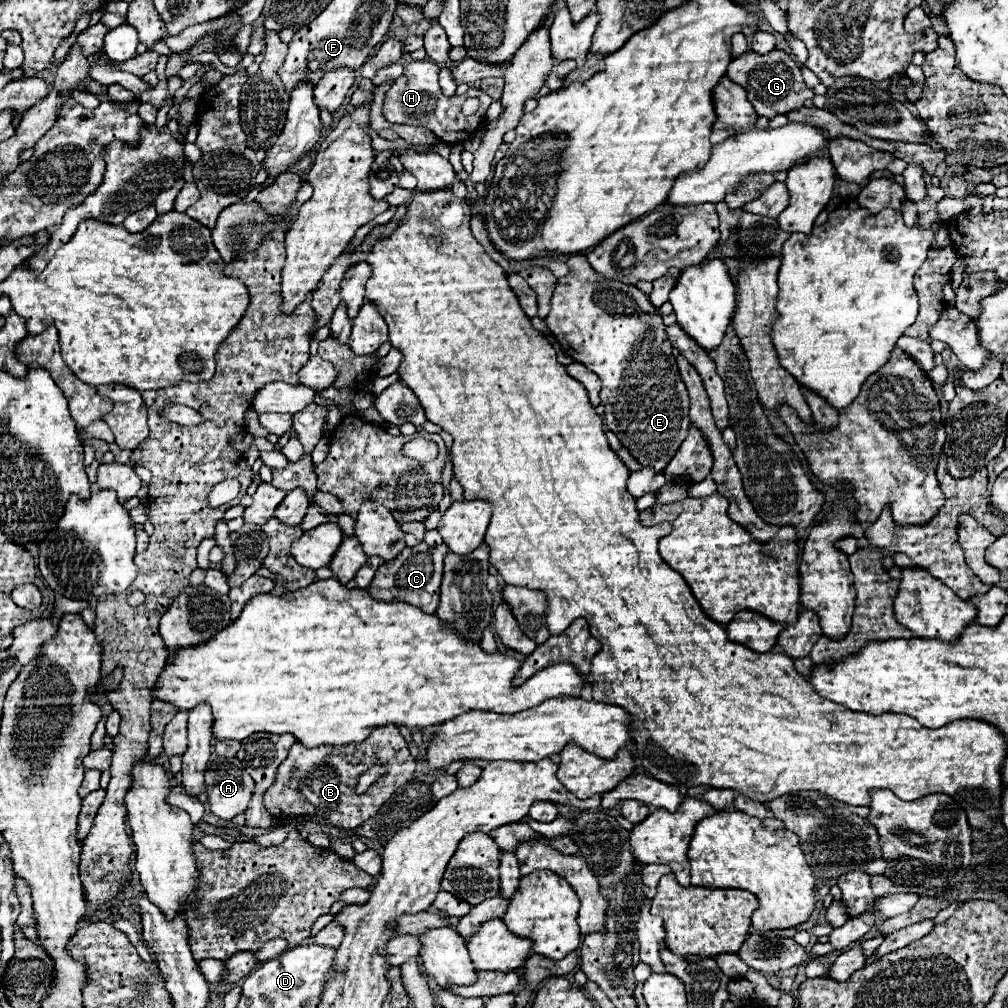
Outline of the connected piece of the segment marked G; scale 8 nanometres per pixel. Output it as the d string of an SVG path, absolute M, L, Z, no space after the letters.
M748 50L730 62L726 76L746 90L748 100L752 102L758 116L774 118L776 114L786 114L790 110L802 108L806 100L814 98L814 90L804 84L802 68L784 50L772 50L768 54Z

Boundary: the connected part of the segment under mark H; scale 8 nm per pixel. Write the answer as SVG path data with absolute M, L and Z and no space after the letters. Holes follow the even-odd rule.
M422 60L422 62L406 64L404 74L398 80L394 80L392 88L386 92L384 118L388 122L396 122L396 124L414 124L414 126L428 128L446 144L466 142L480 128L492 98L480 88L468 88L468 92L462 94L462 96L460 94L446 96L442 92L442 88L438 86L438 72L440 72L440 66L434 64L434 62ZM466 96L476 96L480 100L480 110L474 116L464 116L462 114L462 104L464 104Z

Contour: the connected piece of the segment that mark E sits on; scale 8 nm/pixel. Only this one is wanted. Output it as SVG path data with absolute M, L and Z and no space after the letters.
M584 254L564 256L570 272L558 278L554 286L554 296L550 300L550 314L544 318L548 330L556 336L562 350L576 362L584 364L602 380L600 400L604 406L604 422L612 430L624 448L642 464L652 466L662 472L674 452L686 438L690 418L688 418L688 392L680 378L676 358L672 354L670 340L666 336L666 326L662 314L650 302L650 298L636 286L622 284L620 280L606 280L598 276Z

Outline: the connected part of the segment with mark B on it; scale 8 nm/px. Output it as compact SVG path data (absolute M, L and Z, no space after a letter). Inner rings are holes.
M392 724L376 728L362 744L306 748L296 742L290 748L288 758L278 766L274 784L264 792L264 806L274 818L320 816L332 826L354 830L368 818L376 816L394 790L412 778L414 770L416 762L410 756L400 730ZM374 766L384 766L386 776L380 776L364 796L358 796L358 792L354 792L358 776Z

